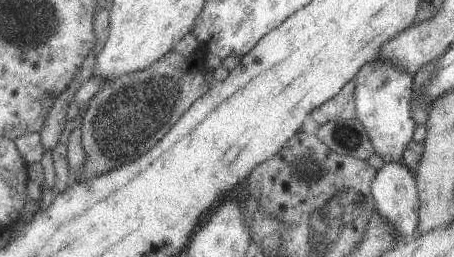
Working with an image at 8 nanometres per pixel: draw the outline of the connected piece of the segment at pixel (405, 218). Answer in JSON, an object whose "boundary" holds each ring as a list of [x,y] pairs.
{"boundary":[[[401,161],[385,162],[376,171],[370,183],[370,192],[373,196],[375,212],[379,212],[388,222],[392,223],[396,236],[400,241],[412,237],[412,231],[418,224],[418,193],[413,171]]]}

